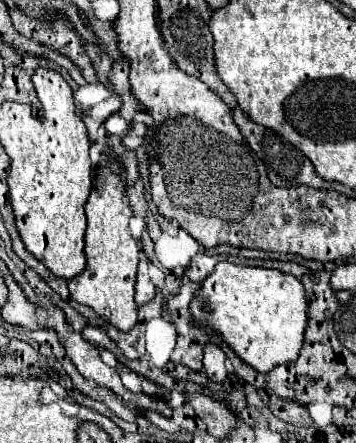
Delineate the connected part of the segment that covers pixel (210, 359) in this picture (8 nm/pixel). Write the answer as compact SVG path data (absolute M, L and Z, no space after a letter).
M205 344L203 350L203 366L213 382L223 382L227 378L227 368L225 368L225 354L217 344Z

